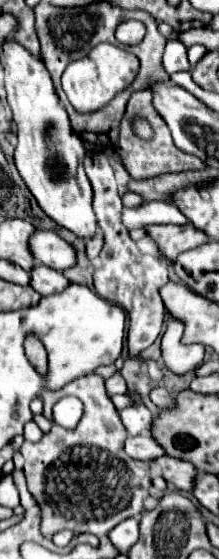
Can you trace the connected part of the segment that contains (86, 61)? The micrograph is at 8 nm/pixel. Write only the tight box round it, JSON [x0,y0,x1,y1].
[62,44,138,112]

